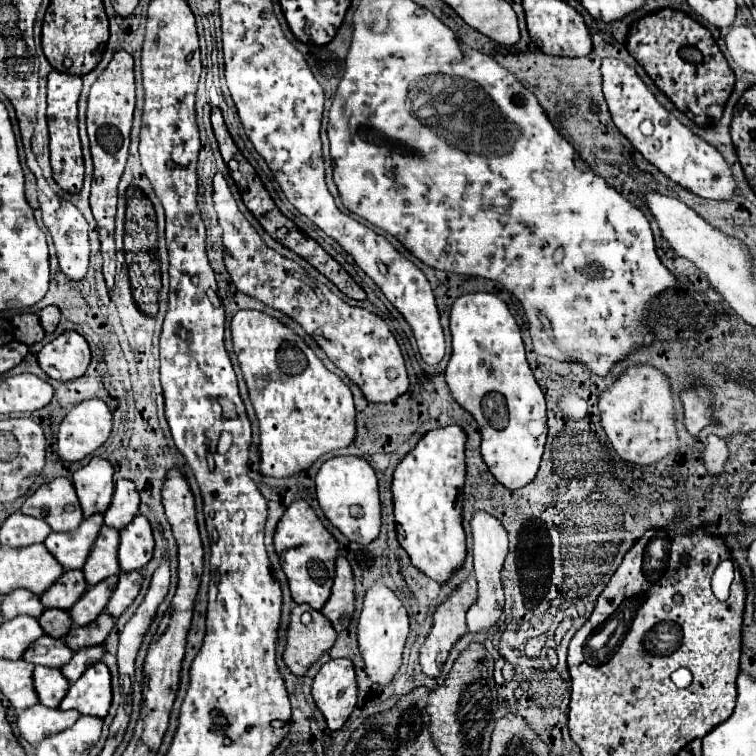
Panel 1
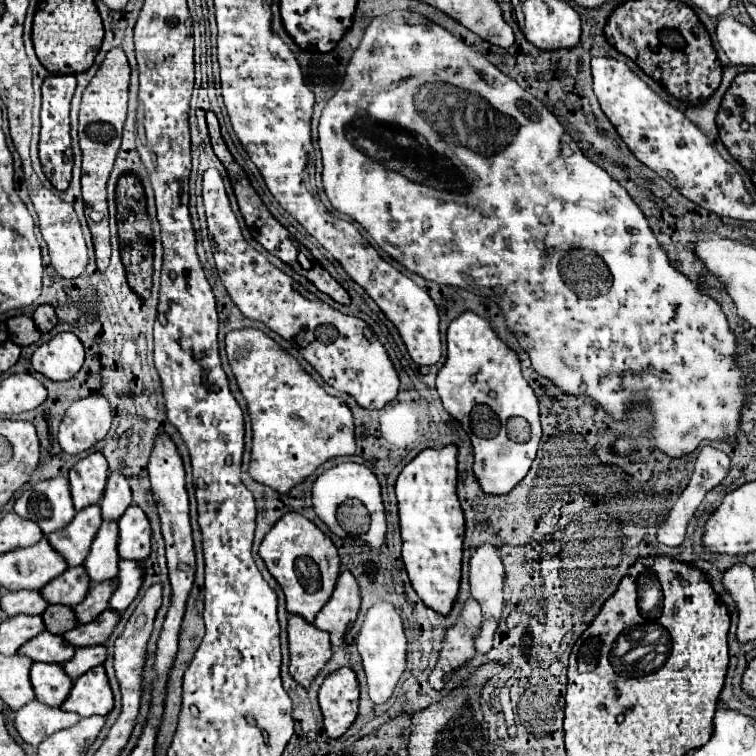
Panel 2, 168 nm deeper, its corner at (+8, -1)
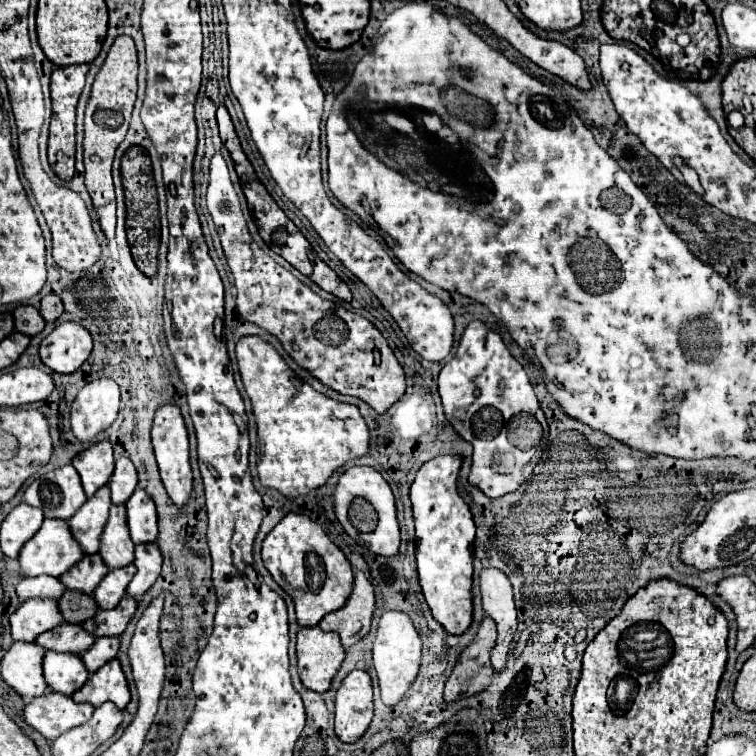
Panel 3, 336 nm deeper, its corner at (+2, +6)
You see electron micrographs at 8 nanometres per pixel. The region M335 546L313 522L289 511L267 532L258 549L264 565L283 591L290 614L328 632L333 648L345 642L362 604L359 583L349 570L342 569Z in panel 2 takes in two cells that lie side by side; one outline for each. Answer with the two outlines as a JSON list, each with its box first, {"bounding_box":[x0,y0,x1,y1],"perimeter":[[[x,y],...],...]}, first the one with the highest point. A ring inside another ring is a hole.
[{"bounding_box":[258,511,342,623],"perimeter":[[[289,511],[267,532],[258,554],[267,570],[279,583],[291,615],[313,623],[333,595],[342,565],[336,545],[305,516]]]},{"bounding_box":[313,569,361,648],"perimeter":[[[342,569],[333,595],[319,611],[313,625],[330,634],[333,648],[340,647],[349,628],[357,620],[361,604],[359,583],[349,570]]]}]

